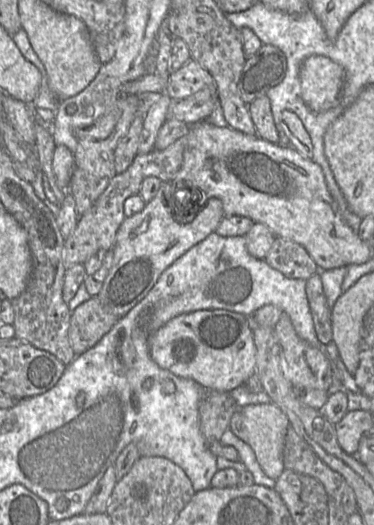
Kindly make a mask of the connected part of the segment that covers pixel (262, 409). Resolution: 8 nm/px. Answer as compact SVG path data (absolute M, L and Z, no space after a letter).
M274 403L251 404L239 408L231 417L229 429L248 444L256 455L263 472L275 481L283 472L284 441L290 427L287 416Z

